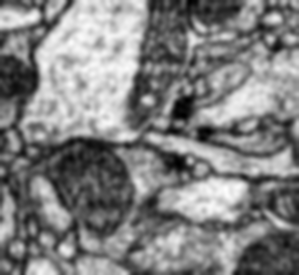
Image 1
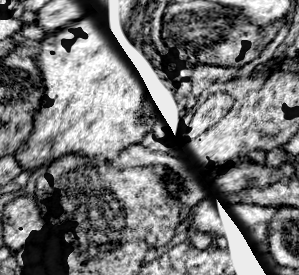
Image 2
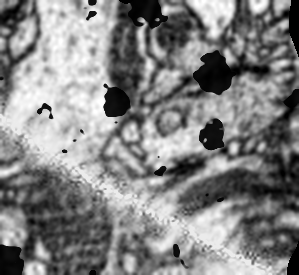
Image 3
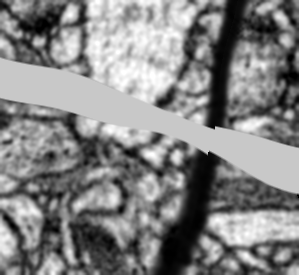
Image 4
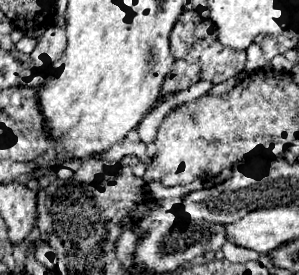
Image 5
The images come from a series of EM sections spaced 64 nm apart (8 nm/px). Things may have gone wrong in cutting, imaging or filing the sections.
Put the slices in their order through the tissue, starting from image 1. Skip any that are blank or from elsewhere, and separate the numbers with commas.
1, 2, 3, 5, 4

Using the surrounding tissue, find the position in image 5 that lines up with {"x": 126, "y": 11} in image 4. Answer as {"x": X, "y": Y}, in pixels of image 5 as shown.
{"x": 109, "y": 24}

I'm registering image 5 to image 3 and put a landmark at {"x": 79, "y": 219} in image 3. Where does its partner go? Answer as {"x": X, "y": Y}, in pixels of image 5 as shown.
{"x": 85, "y": 218}

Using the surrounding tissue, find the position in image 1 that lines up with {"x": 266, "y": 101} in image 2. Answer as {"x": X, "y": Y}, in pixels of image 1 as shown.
{"x": 282, "y": 72}

